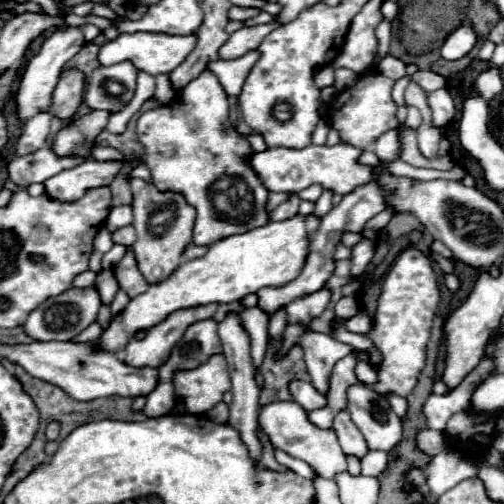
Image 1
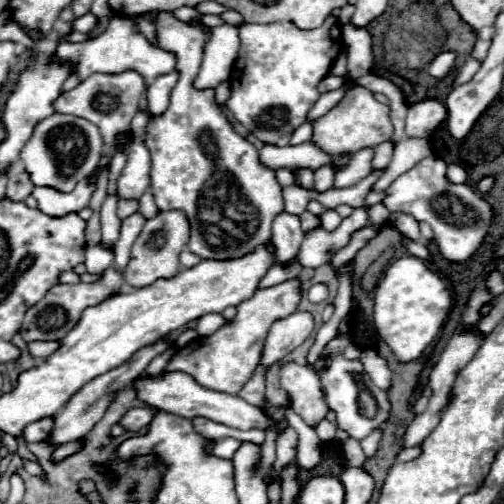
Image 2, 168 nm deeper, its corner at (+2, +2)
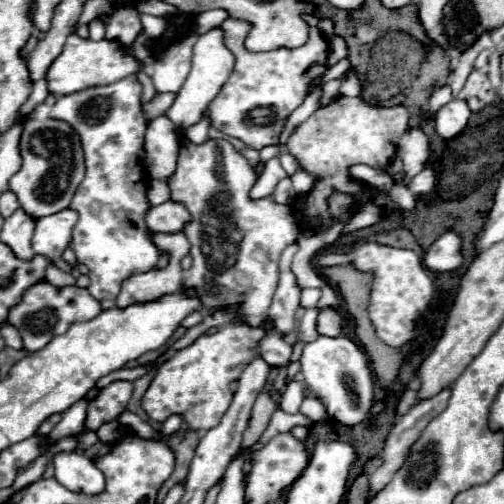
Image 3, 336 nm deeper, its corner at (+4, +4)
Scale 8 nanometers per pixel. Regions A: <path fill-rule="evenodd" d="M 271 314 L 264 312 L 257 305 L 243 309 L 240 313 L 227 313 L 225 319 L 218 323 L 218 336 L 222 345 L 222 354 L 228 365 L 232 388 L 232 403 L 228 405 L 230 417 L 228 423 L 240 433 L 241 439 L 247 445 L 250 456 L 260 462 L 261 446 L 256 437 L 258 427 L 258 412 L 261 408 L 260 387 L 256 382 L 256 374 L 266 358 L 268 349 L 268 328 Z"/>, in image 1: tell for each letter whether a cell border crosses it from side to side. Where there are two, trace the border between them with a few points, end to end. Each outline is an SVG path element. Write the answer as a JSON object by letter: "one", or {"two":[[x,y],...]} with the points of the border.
{"A":{"two":[[240,313],[242,326],[249,335],[250,357],[252,365],[256,370]]}}

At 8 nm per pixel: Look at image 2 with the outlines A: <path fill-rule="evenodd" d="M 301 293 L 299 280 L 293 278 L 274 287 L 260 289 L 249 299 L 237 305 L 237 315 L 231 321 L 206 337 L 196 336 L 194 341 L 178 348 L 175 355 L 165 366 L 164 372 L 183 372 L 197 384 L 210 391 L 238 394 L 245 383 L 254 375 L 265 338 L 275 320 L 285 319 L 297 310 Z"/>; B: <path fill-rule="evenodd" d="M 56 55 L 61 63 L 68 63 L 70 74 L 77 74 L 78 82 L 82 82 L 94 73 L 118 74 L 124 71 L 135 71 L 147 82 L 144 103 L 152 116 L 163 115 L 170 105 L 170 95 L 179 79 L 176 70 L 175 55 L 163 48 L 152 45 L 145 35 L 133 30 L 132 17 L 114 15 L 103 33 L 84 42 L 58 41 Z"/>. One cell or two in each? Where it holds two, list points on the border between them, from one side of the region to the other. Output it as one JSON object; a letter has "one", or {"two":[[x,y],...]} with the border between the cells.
{"A":"one","B":{"two":[[175,70],[160,74],[147,83]]}}

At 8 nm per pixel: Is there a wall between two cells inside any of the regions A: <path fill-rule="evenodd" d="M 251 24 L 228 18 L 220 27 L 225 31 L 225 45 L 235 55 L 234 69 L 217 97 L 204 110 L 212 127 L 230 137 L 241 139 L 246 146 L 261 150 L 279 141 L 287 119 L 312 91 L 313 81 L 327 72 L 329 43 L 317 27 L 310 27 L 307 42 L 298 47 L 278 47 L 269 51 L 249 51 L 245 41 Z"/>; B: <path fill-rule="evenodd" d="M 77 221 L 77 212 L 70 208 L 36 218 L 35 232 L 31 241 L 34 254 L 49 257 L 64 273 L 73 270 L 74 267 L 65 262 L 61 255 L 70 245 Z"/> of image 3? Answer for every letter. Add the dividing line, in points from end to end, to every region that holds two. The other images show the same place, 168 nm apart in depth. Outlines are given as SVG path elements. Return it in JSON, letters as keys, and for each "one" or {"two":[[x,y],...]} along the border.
{"A":"one","B":"one"}

